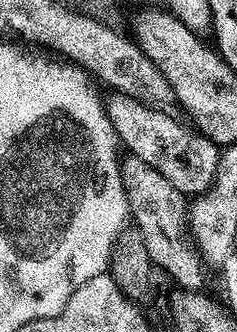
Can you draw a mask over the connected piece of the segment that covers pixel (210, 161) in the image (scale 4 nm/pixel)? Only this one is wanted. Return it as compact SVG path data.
M120 93L109 95L111 96L106 96L105 99L107 116L115 130L116 140L130 154L141 157L141 161L145 161L147 165L153 165L153 169L157 169L157 173L161 173L161 177L165 177L165 181L169 181L169 185L173 185L173 189L177 189L185 196L201 195L211 188L211 182L215 180L221 154L220 148L212 139L207 139L204 135L199 134L194 126L188 125L186 127L181 120L174 119L169 112L158 111L160 108L150 102Z

